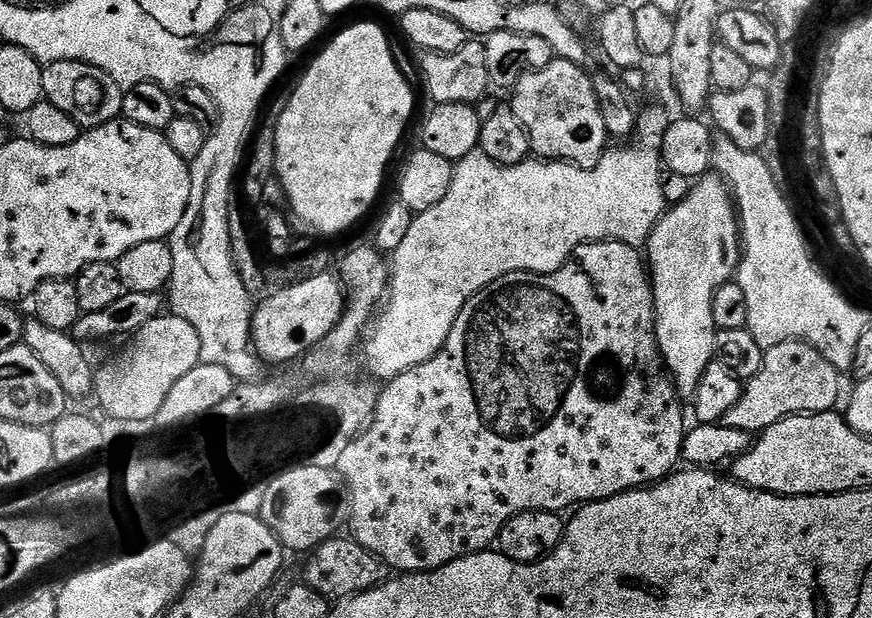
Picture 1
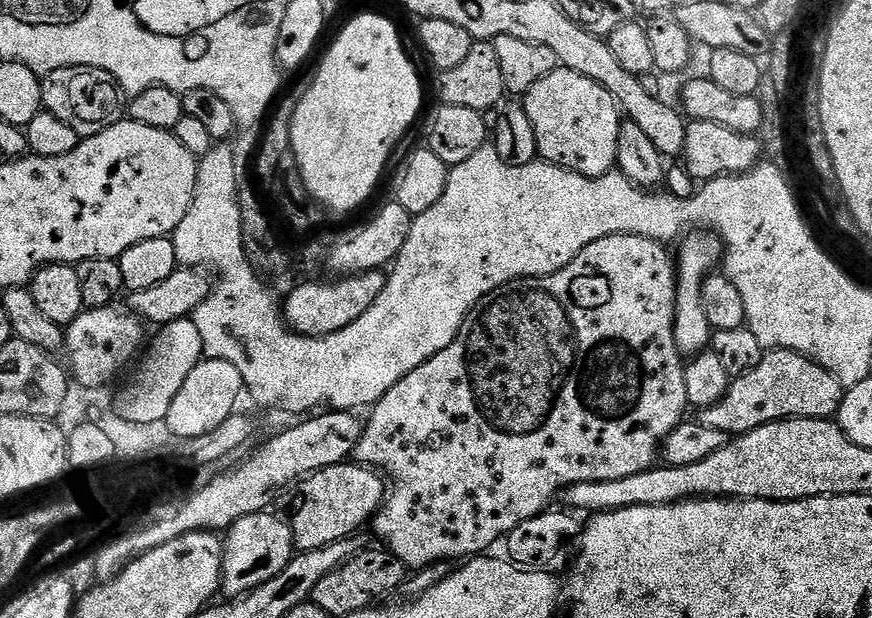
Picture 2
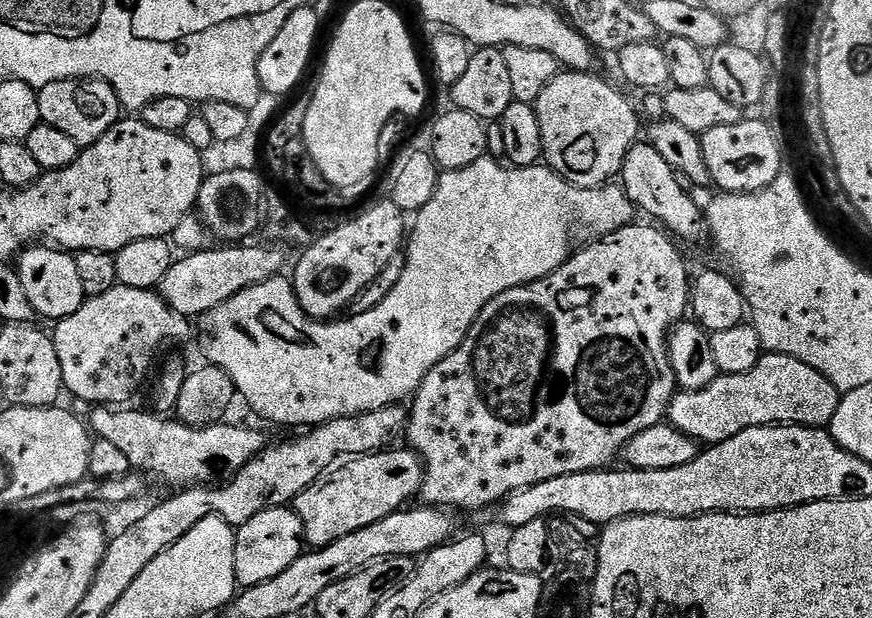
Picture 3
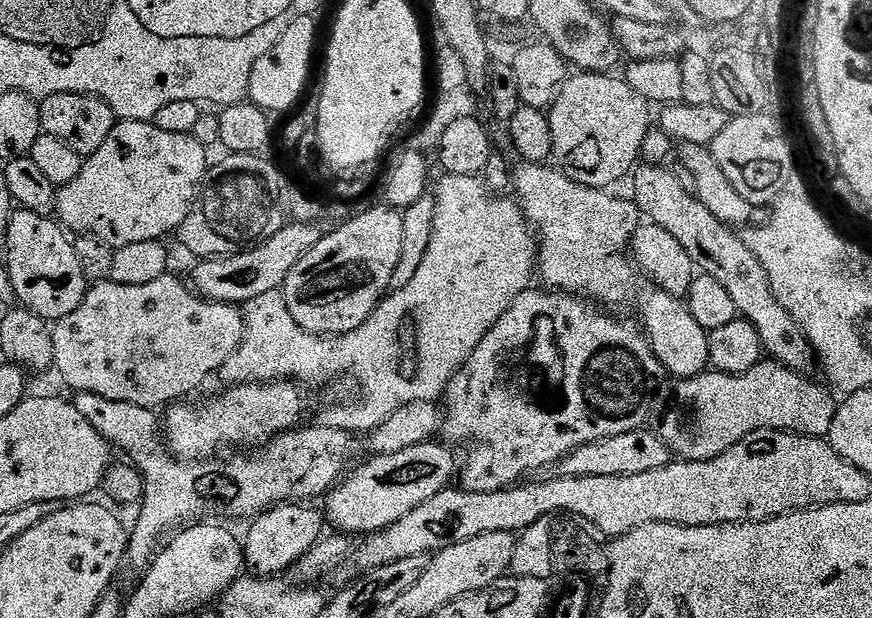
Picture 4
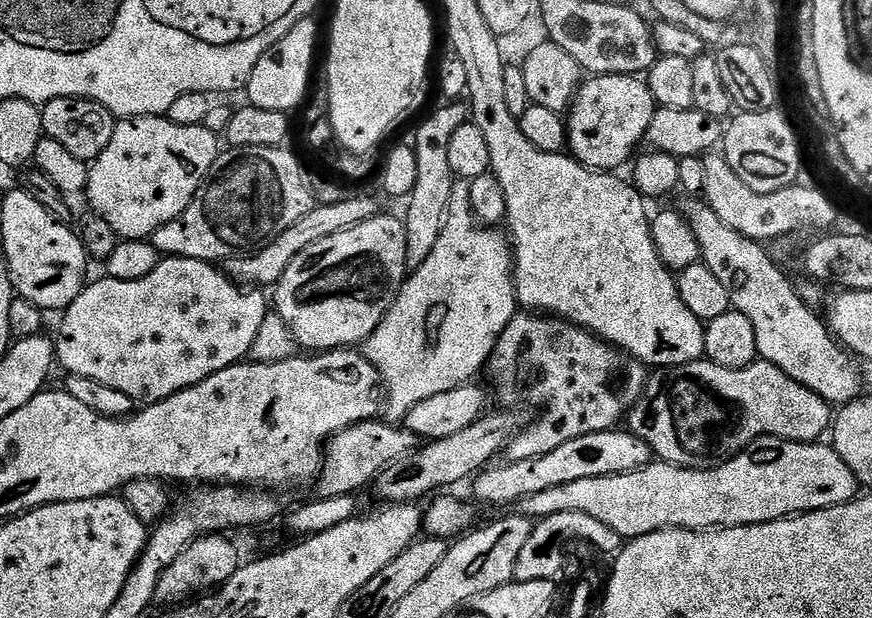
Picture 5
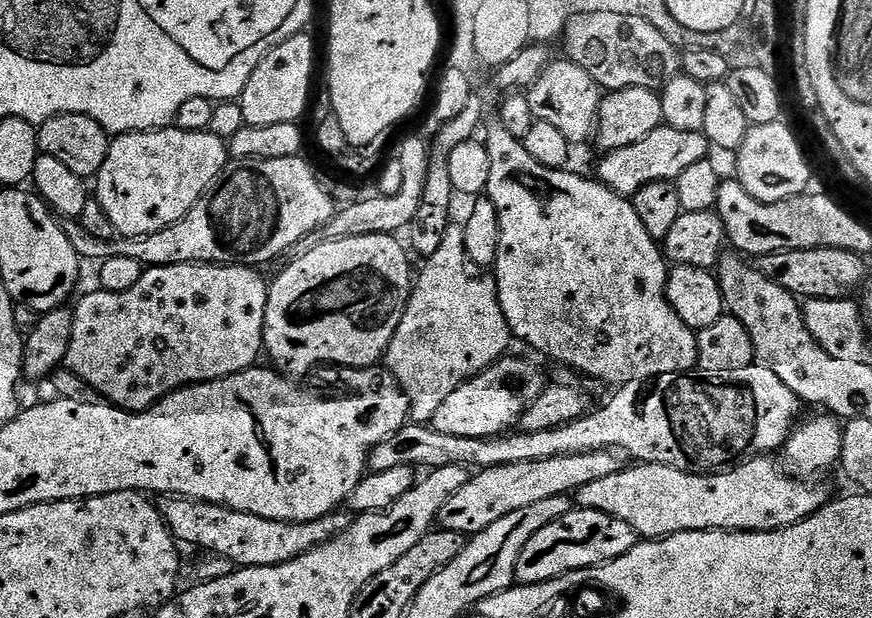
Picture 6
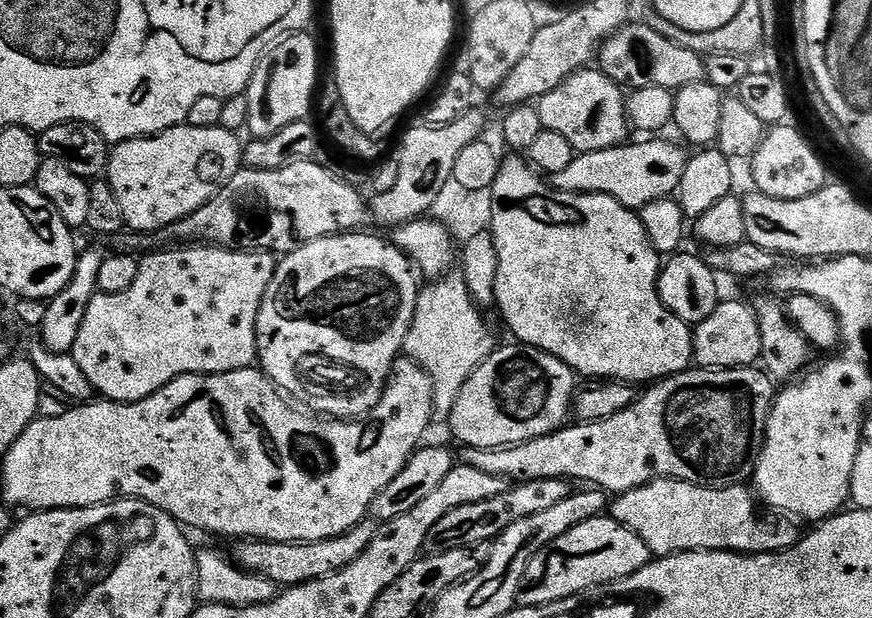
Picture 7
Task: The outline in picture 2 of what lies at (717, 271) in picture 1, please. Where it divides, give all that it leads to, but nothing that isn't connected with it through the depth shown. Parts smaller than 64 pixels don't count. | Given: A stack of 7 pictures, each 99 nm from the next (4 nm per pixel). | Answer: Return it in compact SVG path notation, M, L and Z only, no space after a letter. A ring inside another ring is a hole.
M692 230L679 241L680 253L675 253L676 270L676 321L674 342L685 357L691 358L707 349L712 339L713 328L706 322L702 310L702 286L704 280L721 263L722 245L720 237L708 230Z

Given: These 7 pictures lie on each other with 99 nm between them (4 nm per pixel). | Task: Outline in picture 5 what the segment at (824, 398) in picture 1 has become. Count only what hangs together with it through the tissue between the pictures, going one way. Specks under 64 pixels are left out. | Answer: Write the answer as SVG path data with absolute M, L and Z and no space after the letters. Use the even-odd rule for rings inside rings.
M701 358L677 368L653 371L634 412L644 423L638 428L638 435L651 446L653 453L667 464L686 469L709 469L721 465L762 436L810 444L819 441L823 437L820 435L829 431L834 420L833 409L827 400L782 374L778 366L761 359L742 370L730 370Z

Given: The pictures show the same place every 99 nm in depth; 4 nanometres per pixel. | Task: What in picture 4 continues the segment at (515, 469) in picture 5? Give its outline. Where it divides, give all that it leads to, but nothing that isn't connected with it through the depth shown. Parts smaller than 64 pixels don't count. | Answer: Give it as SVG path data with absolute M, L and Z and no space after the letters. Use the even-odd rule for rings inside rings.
M651 427L635 428L626 434L614 434L614 438L602 438L598 442L586 442L586 446L578 446L566 458L562 458L558 465L560 476L570 478L618 478L619 476L649 473L652 470L660 470L673 463L672 452L666 446L666 442Z

